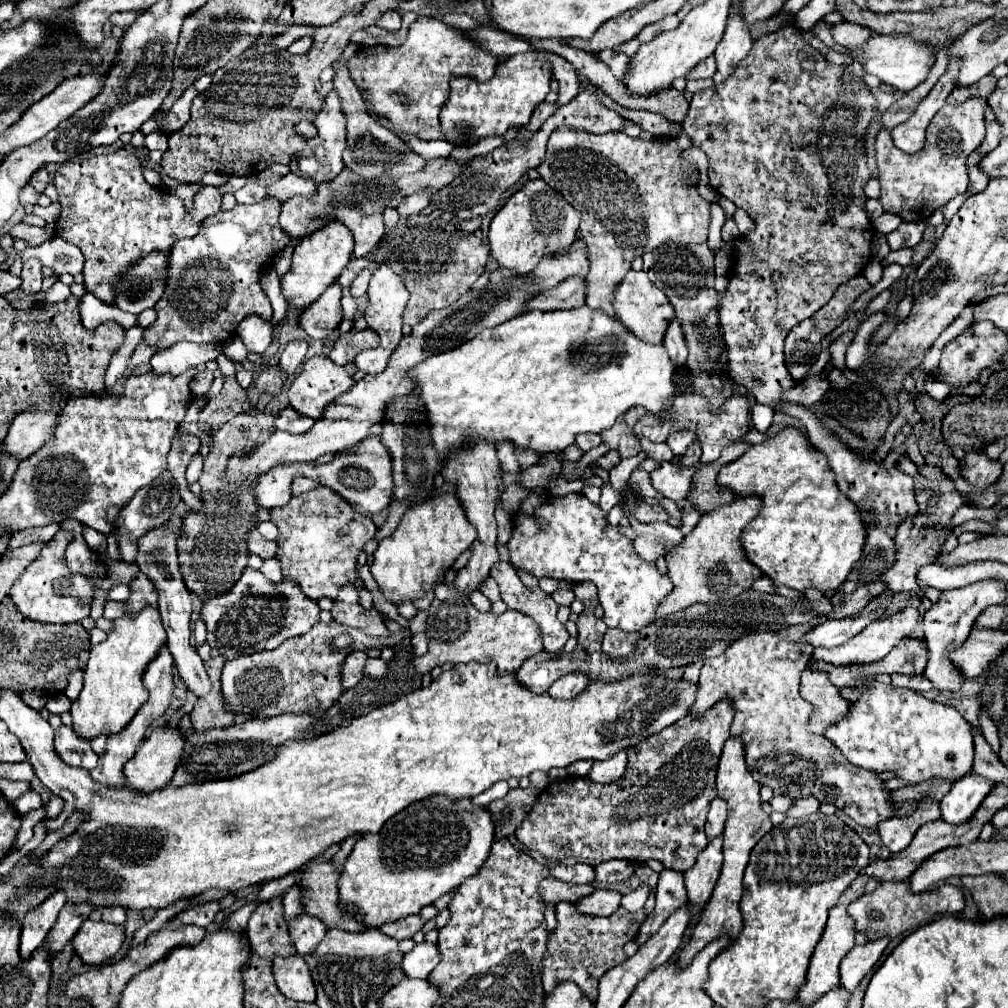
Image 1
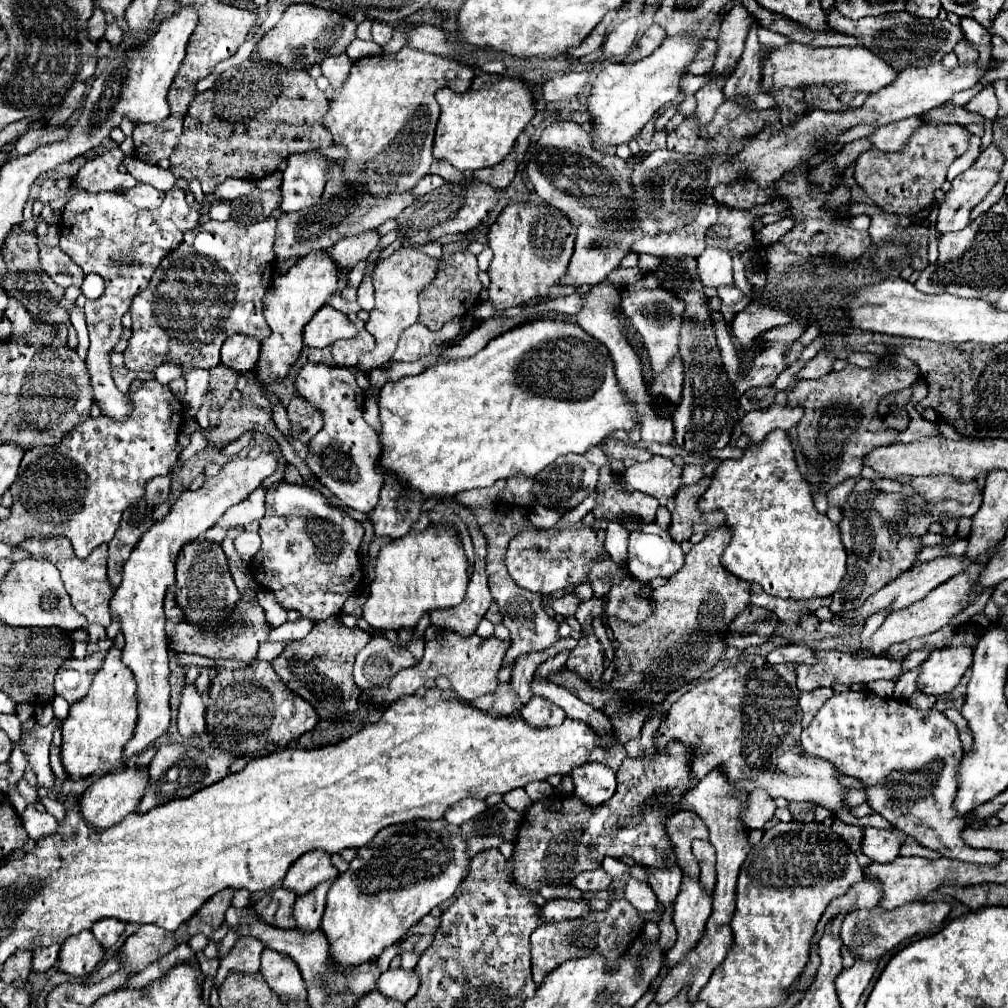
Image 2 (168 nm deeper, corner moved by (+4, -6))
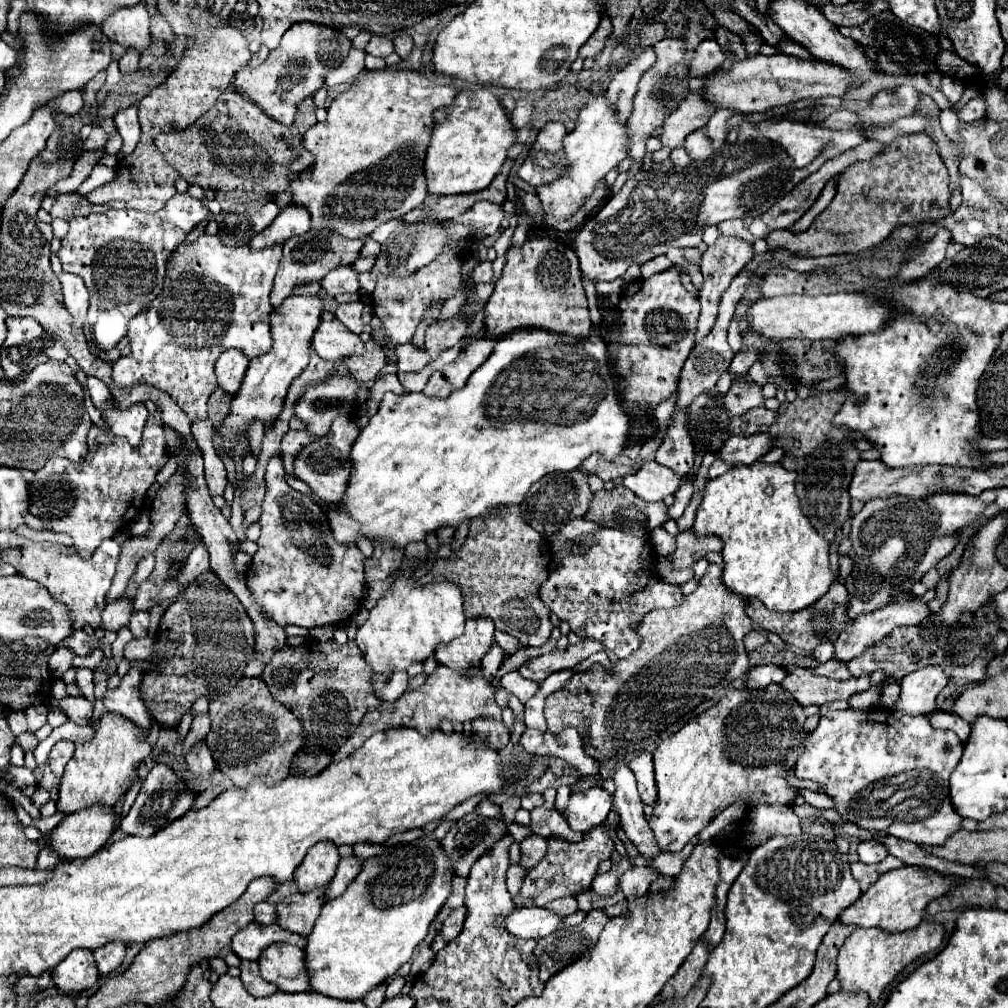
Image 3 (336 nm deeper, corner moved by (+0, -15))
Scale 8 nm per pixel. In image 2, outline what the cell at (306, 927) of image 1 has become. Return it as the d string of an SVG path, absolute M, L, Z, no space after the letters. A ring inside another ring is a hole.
M322 882L318 890L312 890L310 894L302 896L294 904L294 918L298 928L312 932L320 928L320 920L324 914L324 902L326 902L326 892L332 886L332 882Z

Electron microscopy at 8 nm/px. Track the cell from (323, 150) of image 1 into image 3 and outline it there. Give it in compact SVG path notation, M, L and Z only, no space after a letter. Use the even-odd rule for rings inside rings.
M290 203L278 213L278 217L272 221L270 227L266 227L250 241L250 245L254 249L262 249L272 243L284 243L286 239L290 239L290 235L304 235L308 229L310 229L310 211L304 205Z

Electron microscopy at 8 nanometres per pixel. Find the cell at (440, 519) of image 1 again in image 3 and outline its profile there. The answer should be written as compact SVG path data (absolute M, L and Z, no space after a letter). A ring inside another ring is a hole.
M400 577L388 593L370 609L368 621L358 629L356 643L376 673L402 671L414 661L424 661L440 641L462 635L466 615L462 611L462 591L454 581L420 585L414 577Z

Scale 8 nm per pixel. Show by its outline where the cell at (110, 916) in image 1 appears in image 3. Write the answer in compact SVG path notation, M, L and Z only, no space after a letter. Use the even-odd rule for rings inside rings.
M122 941L106 943L98 949L94 949L94 957L96 957L96 963L98 963L100 975L108 975L116 967L120 967L120 963L124 961L124 955L126 955L126 945Z

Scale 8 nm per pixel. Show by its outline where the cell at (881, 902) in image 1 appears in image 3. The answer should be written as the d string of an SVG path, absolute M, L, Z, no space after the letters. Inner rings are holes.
M922 921L918 927L902 933L886 933L878 927L856 929L850 933L838 953L838 981L844 991L866 991L872 999L872 1005L880 999L884 987L914 959L936 951L942 945L944 927L938 923Z

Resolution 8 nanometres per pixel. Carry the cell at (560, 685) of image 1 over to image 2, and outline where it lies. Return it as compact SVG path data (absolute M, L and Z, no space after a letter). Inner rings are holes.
M532 696L532 700L522 708L520 714L524 722L528 722L534 728L548 728L548 726L562 724L566 720L566 714L560 706L554 706L552 702L536 696Z

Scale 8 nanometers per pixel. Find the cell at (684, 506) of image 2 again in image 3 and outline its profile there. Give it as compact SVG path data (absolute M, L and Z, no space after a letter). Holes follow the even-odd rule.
M680 531L676 535L676 551L670 555L670 559L676 567L692 567L694 561L706 557L710 551L722 551L720 537L698 537L694 531Z

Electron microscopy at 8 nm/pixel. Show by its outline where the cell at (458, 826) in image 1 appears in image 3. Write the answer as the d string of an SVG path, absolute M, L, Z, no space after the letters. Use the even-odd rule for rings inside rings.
M430 837L386 847L382 855L366 859L358 877L348 885L344 895L324 903L316 925L308 935L304 953L312 991L336 999L356 1001L362 999L378 983L392 977L400 969L400 965L410 961L414 949L426 937L430 923L436 919L452 893L454 877L456 875L448 853L442 849L438 839Z

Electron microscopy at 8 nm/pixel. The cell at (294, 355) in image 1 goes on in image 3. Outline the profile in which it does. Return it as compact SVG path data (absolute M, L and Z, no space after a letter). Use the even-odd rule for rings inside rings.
M274 455L266 467L266 497L262 501L262 535L258 539L258 553L252 559L250 573L246 573L246 583L256 597L256 603L278 623L278 625L298 625L304 629L322 627L328 623L340 623L350 619L364 595L364 555L356 545L338 543L328 525L326 513L308 495L294 491L284 477L282 455Z

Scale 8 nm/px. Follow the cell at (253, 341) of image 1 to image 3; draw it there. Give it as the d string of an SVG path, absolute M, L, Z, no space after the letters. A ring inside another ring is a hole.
M236 349L224 351L216 361L218 385L226 393L236 393L238 387L242 387L242 379L246 375L248 363L250 363L250 359L242 351L236 351Z

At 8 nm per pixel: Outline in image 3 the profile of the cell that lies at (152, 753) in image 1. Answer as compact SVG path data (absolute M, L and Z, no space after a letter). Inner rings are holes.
M96 803L94 807L86 807L82 811L76 811L74 815L66 815L64 821L50 833L48 843L58 853L60 859L84 859L84 857L94 855L106 845L106 841L116 831L116 823L118 823L118 815L114 807Z

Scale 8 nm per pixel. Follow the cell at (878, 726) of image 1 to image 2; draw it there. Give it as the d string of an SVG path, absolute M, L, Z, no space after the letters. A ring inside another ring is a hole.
M848 690L844 694L834 694L824 702L818 714L812 718L810 726L802 730L802 754L816 756L828 760L838 772L858 778L864 784L864 792L868 796L866 804L872 812L884 816L894 828L912 836L918 844L940 852L946 858L956 858L972 864L998 864L1002 856L994 850L974 850L962 842L958 830L964 830L966 818L954 810L956 798L956 768L964 754L956 726L944 718L942 712L930 710L914 710L906 702L894 698L880 698L868 690L854 692Z

